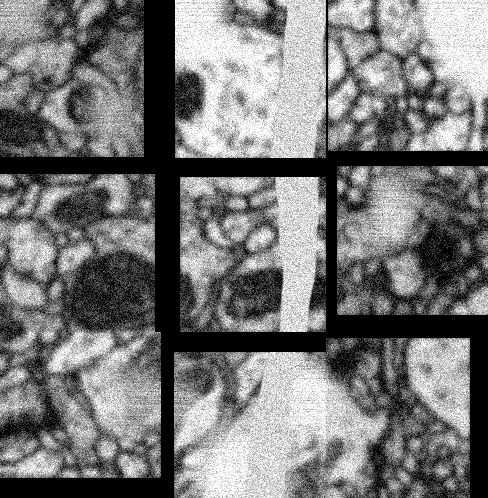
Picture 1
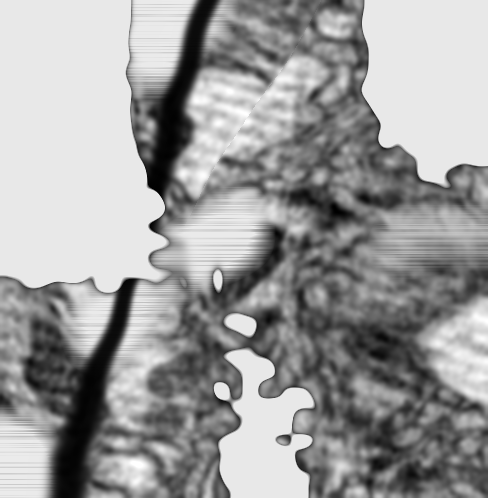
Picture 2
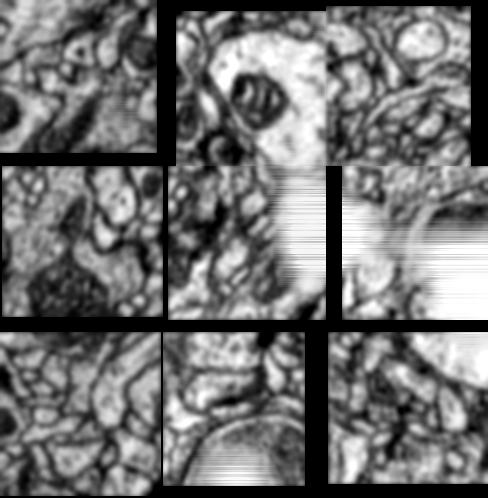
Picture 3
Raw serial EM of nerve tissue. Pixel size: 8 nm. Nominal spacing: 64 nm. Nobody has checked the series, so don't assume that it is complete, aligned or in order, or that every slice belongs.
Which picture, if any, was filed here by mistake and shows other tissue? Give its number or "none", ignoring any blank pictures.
none

